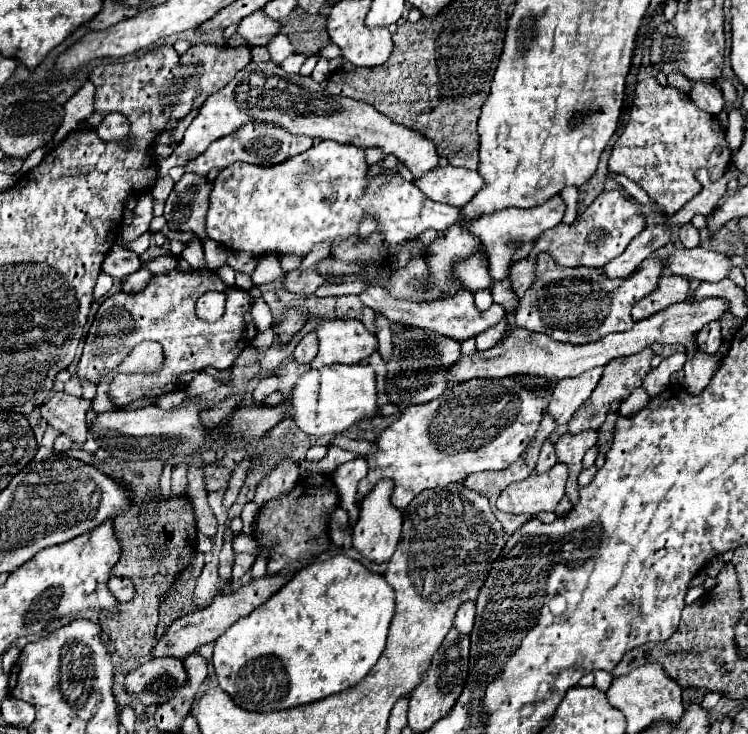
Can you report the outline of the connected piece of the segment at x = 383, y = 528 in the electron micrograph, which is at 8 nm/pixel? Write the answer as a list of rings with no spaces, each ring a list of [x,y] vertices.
[[[380,480],[360,502],[360,514],[358,522],[354,524],[354,548],[368,560],[374,562],[388,562],[400,542],[400,530],[402,530],[402,512],[392,506],[390,496],[392,496],[394,484],[390,480]]]

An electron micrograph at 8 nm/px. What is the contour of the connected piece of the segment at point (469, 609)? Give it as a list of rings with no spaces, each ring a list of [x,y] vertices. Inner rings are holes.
[[[464,602],[456,614],[456,630],[460,630],[460,634],[470,634],[472,626],[474,626],[474,614],[476,614],[476,604],[474,602]]]

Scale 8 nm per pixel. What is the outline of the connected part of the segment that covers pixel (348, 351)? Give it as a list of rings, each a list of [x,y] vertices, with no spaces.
[[[314,318],[314,322],[320,350],[310,364],[312,368],[326,364],[358,364],[378,348],[378,340],[362,322],[342,318]]]

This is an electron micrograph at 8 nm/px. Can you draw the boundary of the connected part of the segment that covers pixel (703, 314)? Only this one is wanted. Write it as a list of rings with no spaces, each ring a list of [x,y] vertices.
[[[706,298],[702,302],[678,302],[676,306],[668,306],[666,310],[644,318],[632,326],[632,330],[620,332],[620,334],[608,334],[606,338],[600,338],[596,342],[588,342],[584,346],[572,346],[562,344],[546,334],[524,330],[516,324],[510,324],[510,334],[504,336],[496,346],[484,352],[476,352],[476,356],[460,356],[460,362],[448,370],[448,384],[460,384],[470,378],[502,378],[502,376],[514,376],[514,374],[528,374],[548,380],[560,380],[568,376],[578,376],[582,372],[588,372],[592,368],[600,368],[606,362],[622,356],[630,356],[640,352],[642,348],[662,342],[662,344],[684,344],[688,348],[688,354],[694,350],[694,336],[700,332],[702,326],[706,326],[712,320],[722,320],[728,310],[728,302],[724,298]]]

